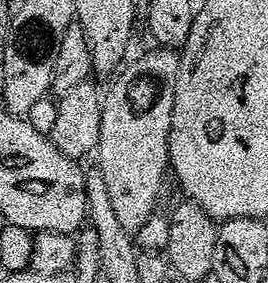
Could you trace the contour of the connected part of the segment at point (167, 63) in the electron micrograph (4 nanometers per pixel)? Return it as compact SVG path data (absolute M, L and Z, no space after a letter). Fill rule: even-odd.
M152 48L137 62L129 61L115 79L117 82L103 95L98 168L106 180L106 189L110 192L119 223L133 236L146 228L146 220L157 213L164 177L170 174L168 141L174 120L180 60L181 55L175 50Z

